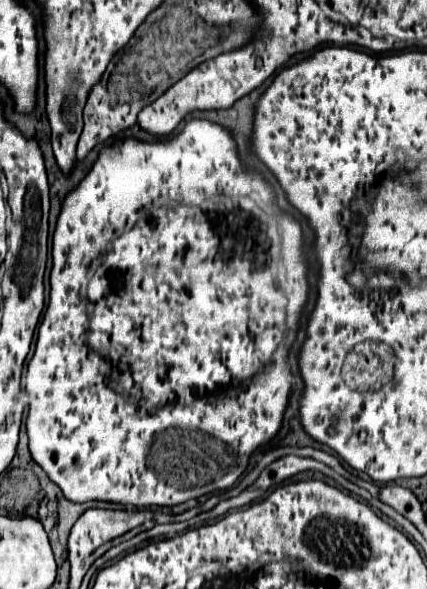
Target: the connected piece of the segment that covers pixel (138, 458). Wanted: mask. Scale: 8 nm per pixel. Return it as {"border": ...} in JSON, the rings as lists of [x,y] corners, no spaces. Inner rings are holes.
{"border":[[[189,120],[179,134],[171,136],[165,142],[141,142],[137,138],[121,138],[111,146],[101,148],[99,158],[95,160],[89,174],[77,184],[77,188],[67,192],[53,234],[53,258],[57,258],[59,254],[59,258],[63,260],[59,262],[59,270],[65,270],[65,274],[55,274],[55,266],[51,270],[49,306],[39,326],[35,354],[29,360],[25,372],[25,392],[29,398],[29,412],[25,422],[29,436],[29,452],[31,458],[51,478],[51,482],[55,482],[61,488],[67,500],[75,504],[113,502],[147,508],[175,506],[191,498],[215,494],[231,488],[247,470],[249,458],[255,452],[255,448],[275,438],[281,430],[283,416],[293,390],[293,380],[288,364],[289,347],[279,344],[285,340],[291,324],[297,324],[301,317],[308,299],[309,280],[307,256],[303,252],[303,230],[299,222],[291,216],[289,230],[287,226],[283,226],[283,222],[287,220],[285,216],[283,220],[277,218],[273,190],[265,190],[263,180],[265,178],[259,172],[241,166],[233,130],[209,120]],[[105,250],[109,252],[107,256],[117,260],[115,264],[105,260]],[[75,262],[79,262],[77,266],[83,278],[75,278]],[[97,282],[99,288],[91,290],[91,284]],[[111,356],[117,356],[119,362],[111,364]]]}

